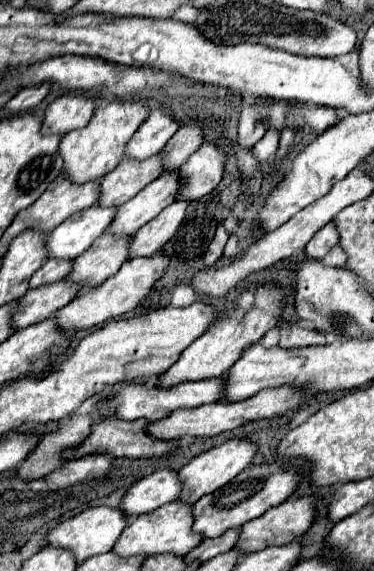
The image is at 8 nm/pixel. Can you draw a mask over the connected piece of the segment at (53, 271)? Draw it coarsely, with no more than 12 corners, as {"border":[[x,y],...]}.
{"border":[[48,259],[30,279],[30,289],[64,279],[72,261]]}

